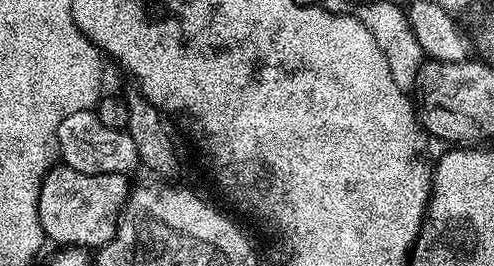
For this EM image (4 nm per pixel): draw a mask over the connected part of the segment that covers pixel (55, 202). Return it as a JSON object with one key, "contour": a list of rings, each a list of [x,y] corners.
{"contour":[[[64,164],[54,165],[47,172],[38,196],[38,218],[44,235],[59,246],[102,248],[116,236],[119,215],[131,188],[128,182],[123,175],[82,174]]]}

